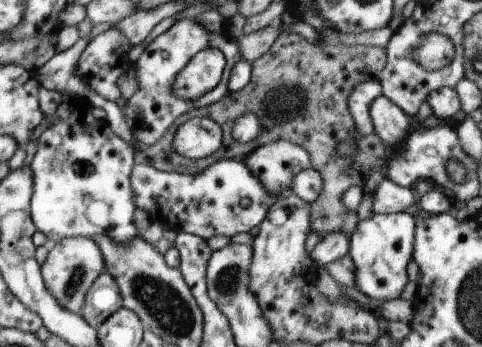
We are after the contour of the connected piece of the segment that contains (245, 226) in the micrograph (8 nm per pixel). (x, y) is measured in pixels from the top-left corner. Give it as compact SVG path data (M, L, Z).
M236 159L216 161L198 175L166 173L150 165L134 163L130 185L136 209L144 209L154 221L174 233L190 233L202 241L218 235L232 237L238 233L248 233L252 227L258 227L266 217L266 211L282 199L282 193L276 195L266 191L258 177L248 171L246 163Z

